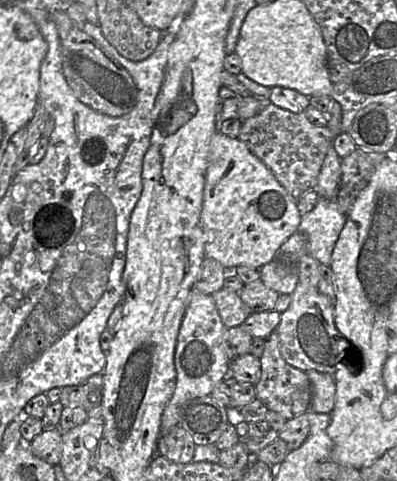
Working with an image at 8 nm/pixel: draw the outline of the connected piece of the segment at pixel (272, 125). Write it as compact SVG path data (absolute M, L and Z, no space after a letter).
M268 104L255 116L242 121L237 138L274 173L298 202L305 193L316 189L322 164L335 137L327 126L313 125L304 113L293 113Z

